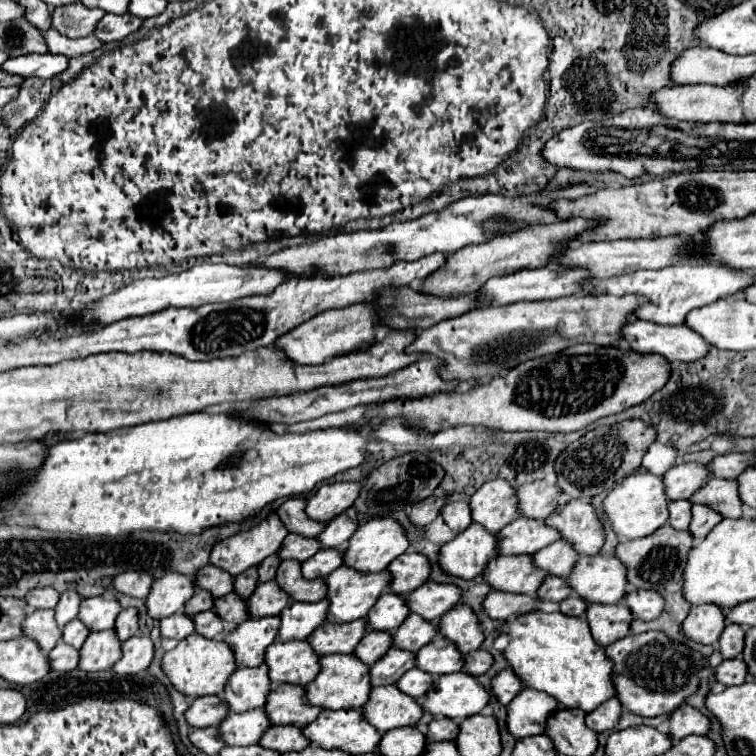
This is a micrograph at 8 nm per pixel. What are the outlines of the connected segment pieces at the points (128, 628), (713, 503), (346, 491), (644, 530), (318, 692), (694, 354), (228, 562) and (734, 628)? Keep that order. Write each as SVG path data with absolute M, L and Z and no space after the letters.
M127 608L127 610L121 610L121 614L117 616L117 622L115 622L115 634L121 642L125 642L127 638L135 636L139 632L137 628L137 610L135 608Z
M711 478L705 482L705 486L701 486L701 490L693 492L689 502L709 504L723 518L741 518L741 500L735 480Z
M335 482L323 484L307 502L305 514L317 522L329 522L331 518L343 514L359 496L361 486L355 482Z
M635 472L625 476L603 500L603 512L613 528L613 532L621 540L633 540L653 534L659 526L667 522L667 498L663 494L661 476L653 476L649 472Z
M327 654L319 658L319 674L305 688L305 700L311 706L319 706L323 710L341 710L351 708L357 710L369 700L369 666L359 662L353 654Z
M633 320L623 328L625 342L631 338L631 350L655 352L669 362L695 362L709 352L709 344L687 324L681 326L657 326L655 322Z
M269 514L251 530L217 542L217 546L211 550L209 562L221 570L225 568L229 574L241 574L247 568L263 562L267 556L275 554L285 536L287 528L281 524L279 516Z
M727 624L719 636L719 652L723 658L739 658L743 650L745 632L737 624Z

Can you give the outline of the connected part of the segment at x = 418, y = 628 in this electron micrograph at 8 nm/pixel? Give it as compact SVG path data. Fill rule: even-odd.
M409 614L405 622L399 626L399 630L391 632L391 646L401 648L401 650L411 650L417 652L425 644L431 642L431 638L437 636L437 624L435 622L425 622L425 618L417 614Z

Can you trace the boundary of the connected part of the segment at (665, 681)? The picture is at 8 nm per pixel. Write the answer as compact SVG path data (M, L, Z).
M663 632L627 634L625 638L609 644L605 652L607 658L613 660L611 680L615 686L615 696L621 700L623 710L629 710L637 716L651 718L671 714L699 686L703 656L679 642L669 640Z

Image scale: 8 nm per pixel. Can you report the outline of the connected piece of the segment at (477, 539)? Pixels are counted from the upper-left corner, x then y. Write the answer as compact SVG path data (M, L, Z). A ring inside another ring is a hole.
M473 522L467 530L441 546L437 564L449 576L471 580L477 578L495 556L497 538Z

